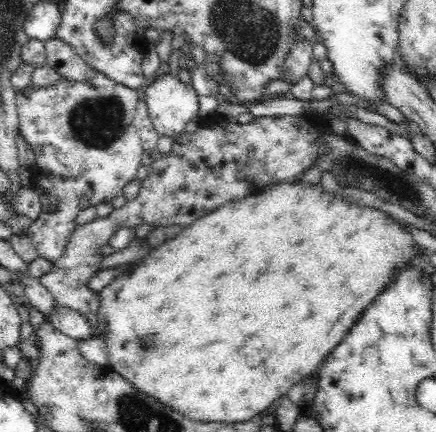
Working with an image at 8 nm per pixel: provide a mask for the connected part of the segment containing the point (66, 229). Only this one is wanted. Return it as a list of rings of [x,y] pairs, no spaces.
[[[96,71],[84,82],[67,79],[58,86],[41,88],[30,85],[22,89],[16,96],[19,134],[34,150],[35,164],[30,168],[30,187],[41,202],[41,212],[26,235],[39,256],[53,263],[64,252],[66,240],[77,226],[74,220],[78,212],[88,206],[110,202],[112,198],[122,195],[124,187],[132,180],[137,179],[138,169],[142,166],[140,160],[146,150],[133,120],[142,95],[141,91],[117,84]]]

